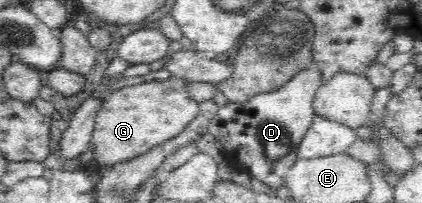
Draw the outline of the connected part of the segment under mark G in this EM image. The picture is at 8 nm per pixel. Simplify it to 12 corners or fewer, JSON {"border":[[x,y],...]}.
{"border":[[184,78],[104,99],[90,141],[114,166],[175,139],[199,115]]}

